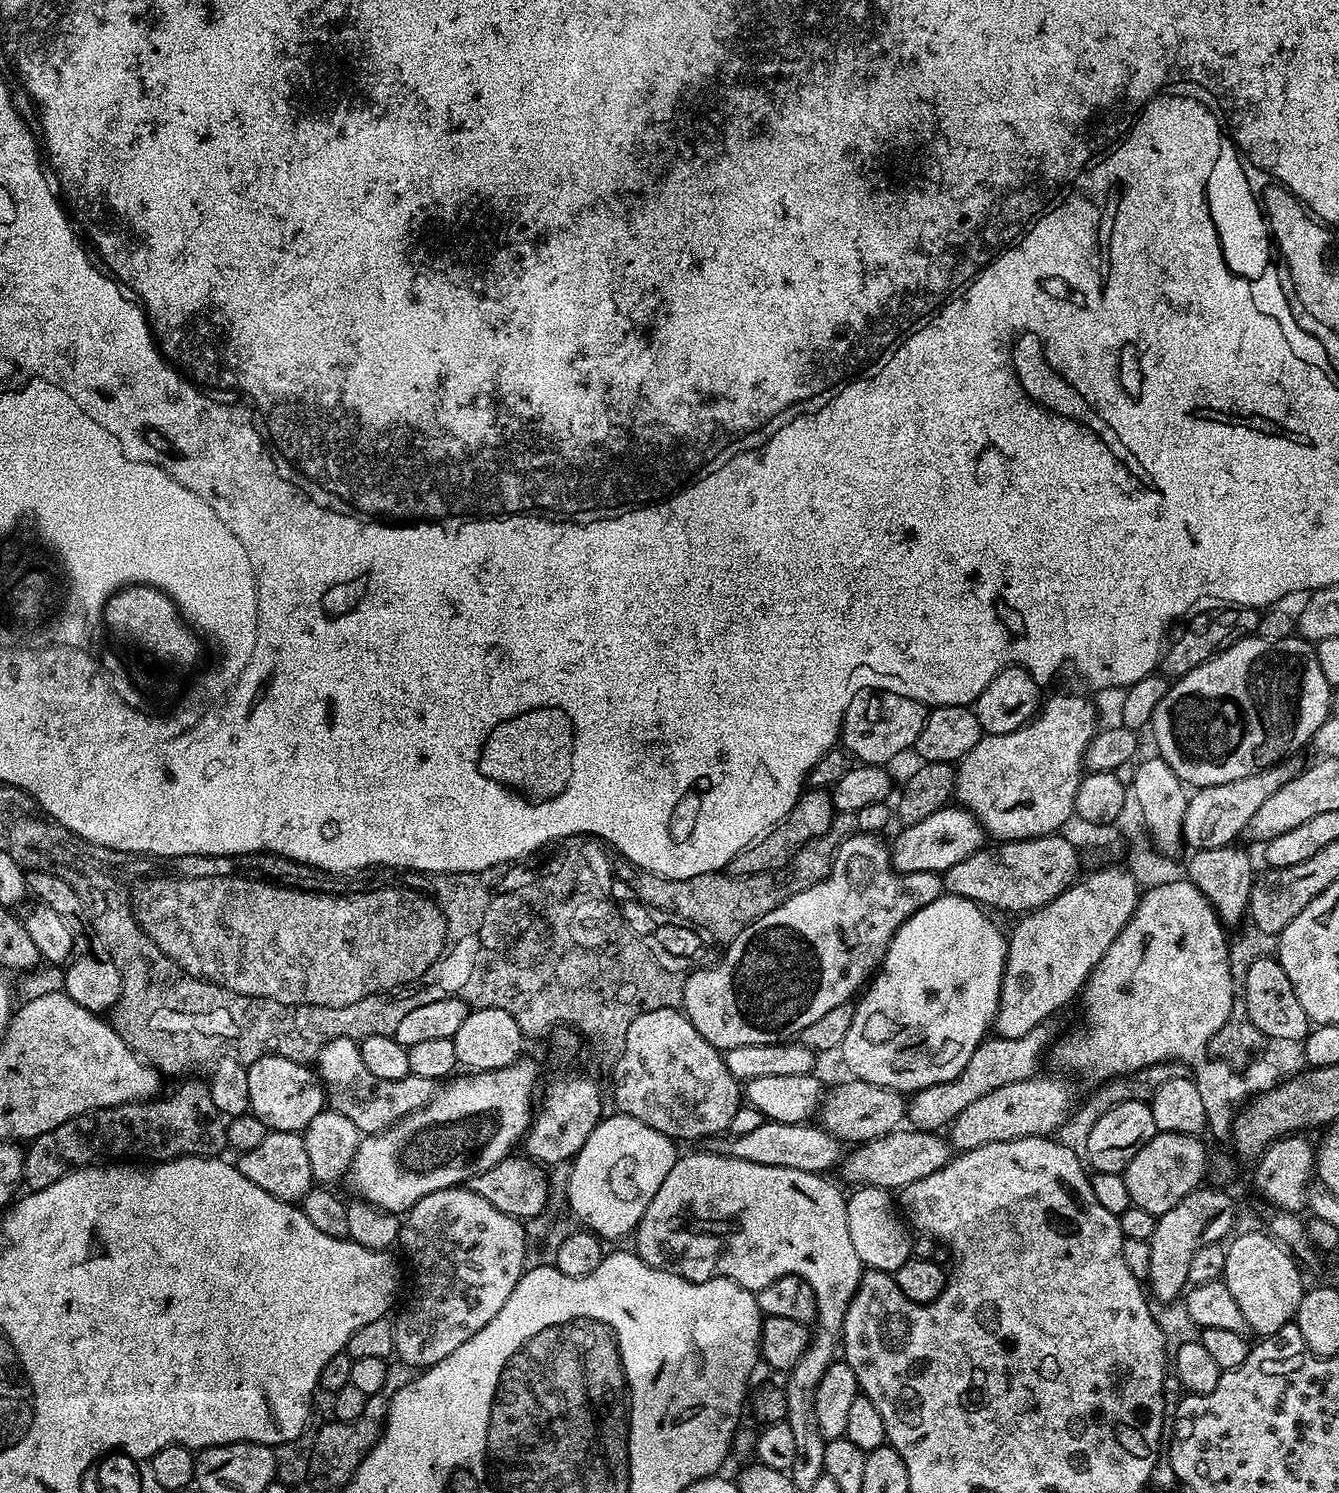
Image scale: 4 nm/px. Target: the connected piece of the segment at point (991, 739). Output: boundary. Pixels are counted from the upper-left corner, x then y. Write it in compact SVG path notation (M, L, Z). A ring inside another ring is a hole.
M1052 696L1043 701L1038 715L1010 734L981 735L978 746L959 761L954 800L975 818L989 837L1000 842L1033 840L1061 831L1068 819L1073 819L1080 777L1085 771L1084 755L1096 737L1096 708L1084 696Z

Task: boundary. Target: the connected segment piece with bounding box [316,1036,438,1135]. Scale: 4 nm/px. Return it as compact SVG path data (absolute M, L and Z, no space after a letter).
M347 1036L336 1037L321 1045L316 1059L318 1075L327 1090L326 1100L331 1111L350 1118L362 1134L376 1135L384 1132L391 1124L406 1118L414 1110L426 1106L438 1091L437 1081L409 1075L401 1080L386 1082L375 1077L362 1060L359 1043Z

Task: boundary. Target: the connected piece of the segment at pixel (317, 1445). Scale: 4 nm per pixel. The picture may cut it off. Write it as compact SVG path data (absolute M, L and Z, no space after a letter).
M401 1362L389 1363L382 1390L378 1390L378 1394L368 1398L366 1410L362 1410L358 1418L350 1422L333 1419L332 1424L324 1424L317 1430L316 1440L311 1441L310 1448L315 1450L316 1464L320 1464L320 1468L332 1468L332 1472L340 1472L340 1468L348 1468L351 1476L355 1474L356 1467L364 1463L366 1454L370 1454L370 1450L380 1441L380 1435L384 1433L384 1423L388 1418L388 1407L396 1392L410 1382L408 1374L410 1368L407 1365Z

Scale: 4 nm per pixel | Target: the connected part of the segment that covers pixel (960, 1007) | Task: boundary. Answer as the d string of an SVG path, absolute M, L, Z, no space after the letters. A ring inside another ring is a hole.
M945 894L939 896L934 902L930 902L930 906L922 906L922 910L918 910L897 930L883 960L880 961L878 971L871 977L870 983L863 989L859 999L855 1001L850 1030L846 1030L846 1038L840 1043L838 1049L839 1055L844 1055L845 1066L852 1071L849 1073L855 1079L877 1084L883 1088L892 1088L901 1094L911 1094L917 1092L919 1088L934 1086L938 1082L954 1079L962 1070L962 1066L966 1066L966 1062L970 1062L970 1054L974 1054L980 1041L989 1035L996 1019L996 1011L1000 1005L1002 978L1004 977L1004 960L1008 956L1008 942L1005 933L1000 933L999 926L987 914L989 915L981 905L972 900Z

